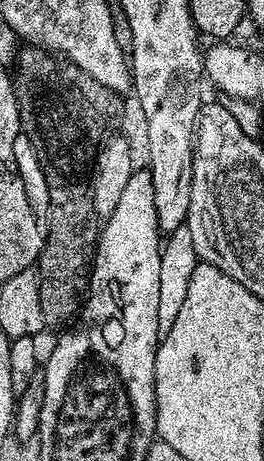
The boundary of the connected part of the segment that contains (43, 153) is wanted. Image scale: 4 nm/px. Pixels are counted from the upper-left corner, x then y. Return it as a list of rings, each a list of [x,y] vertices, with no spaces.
[[[19,48],[17,69],[16,92],[18,118],[22,121],[21,132],[34,148],[34,157],[38,160],[48,195],[48,223],[46,222],[46,236],[38,260],[41,275],[41,310],[46,328],[60,329],[79,316],[89,294],[90,272],[93,269],[98,238],[92,176],[95,172],[95,162],[111,136],[110,128],[122,117],[123,98],[104,87],[104,83],[96,83],[92,75],[80,71],[80,67],[76,67],[66,58],[46,49]]]

